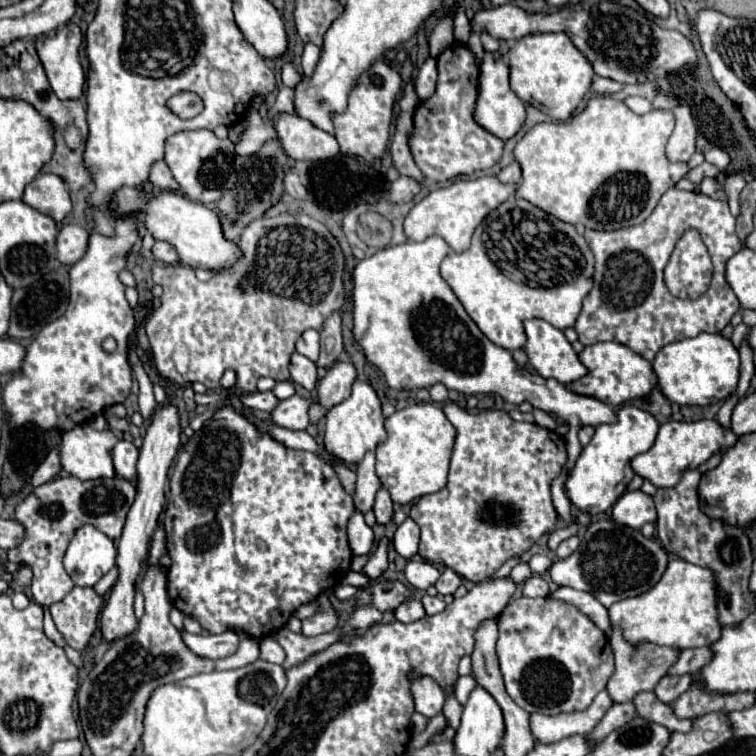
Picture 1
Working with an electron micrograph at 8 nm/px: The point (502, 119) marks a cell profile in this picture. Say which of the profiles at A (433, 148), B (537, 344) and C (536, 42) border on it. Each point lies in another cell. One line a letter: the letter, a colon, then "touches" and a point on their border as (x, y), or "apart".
A: touches (474, 110)
B: apart
C: touches (509, 82)

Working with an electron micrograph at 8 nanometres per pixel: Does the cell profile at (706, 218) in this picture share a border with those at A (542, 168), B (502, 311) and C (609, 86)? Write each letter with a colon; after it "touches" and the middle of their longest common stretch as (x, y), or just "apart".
A: touches (633, 224)
B: touches (592, 277)
C: apart

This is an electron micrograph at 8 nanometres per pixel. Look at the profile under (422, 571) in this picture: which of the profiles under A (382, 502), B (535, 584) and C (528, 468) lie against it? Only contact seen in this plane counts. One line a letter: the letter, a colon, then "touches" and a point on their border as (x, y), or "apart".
A: apart
B: apart
C: touches (428, 561)

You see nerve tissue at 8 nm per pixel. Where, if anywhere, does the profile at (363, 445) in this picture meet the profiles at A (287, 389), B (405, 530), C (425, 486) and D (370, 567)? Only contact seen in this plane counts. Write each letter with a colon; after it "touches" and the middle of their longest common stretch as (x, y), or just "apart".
A: apart
B: apart
C: touches (385, 435)
D: apart

